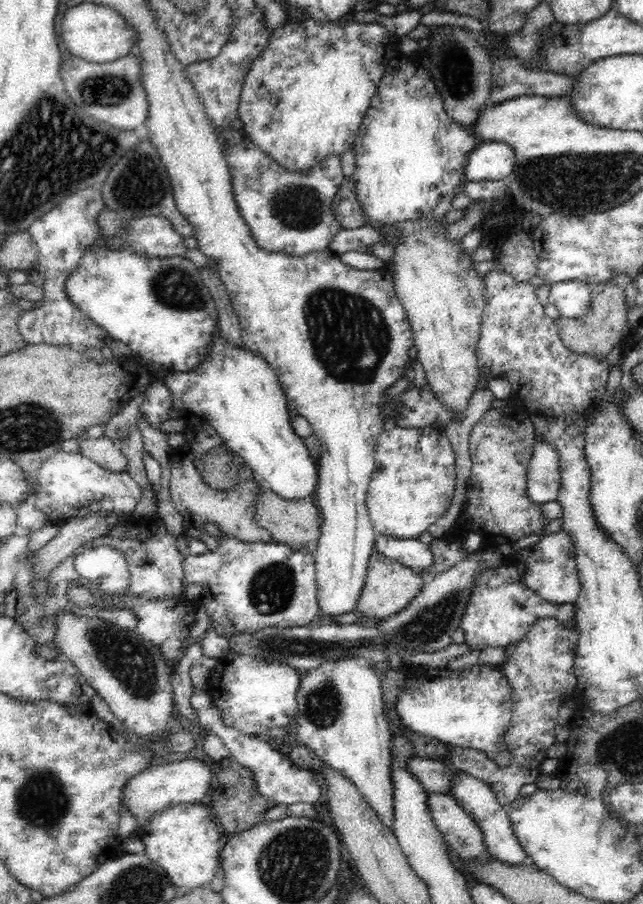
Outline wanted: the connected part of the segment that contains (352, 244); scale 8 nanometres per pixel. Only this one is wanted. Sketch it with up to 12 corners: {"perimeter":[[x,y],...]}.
{"perimeter":[[372,227],[340,229],[328,251],[336,256],[391,240]]}

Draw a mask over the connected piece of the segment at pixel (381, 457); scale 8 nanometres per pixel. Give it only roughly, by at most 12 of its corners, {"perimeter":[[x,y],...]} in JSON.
{"perimeter":[[386,427],[366,497],[377,534],[418,539],[450,506],[441,430]]}

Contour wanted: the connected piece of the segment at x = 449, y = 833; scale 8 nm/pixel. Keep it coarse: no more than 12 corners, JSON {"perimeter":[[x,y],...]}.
{"perimeter":[[428,793],[429,812],[461,860],[491,854],[452,795]]}

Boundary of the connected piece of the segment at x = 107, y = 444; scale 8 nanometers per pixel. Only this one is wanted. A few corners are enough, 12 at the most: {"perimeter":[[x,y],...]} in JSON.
{"perimeter":[[106,437],[79,440],[79,453],[103,469],[127,471],[127,458]]}

